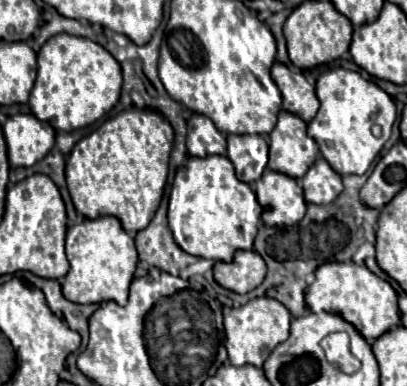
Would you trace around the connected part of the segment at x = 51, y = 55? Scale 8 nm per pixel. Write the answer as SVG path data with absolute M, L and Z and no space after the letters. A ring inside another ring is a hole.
M56 34L38 52L38 78L28 104L38 120L48 120L58 132L72 132L104 118L118 102L120 88L120 64L106 48L88 38Z

